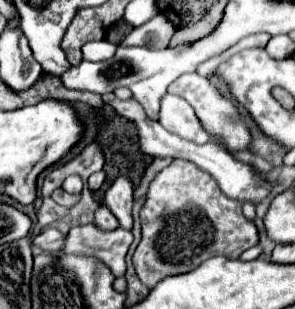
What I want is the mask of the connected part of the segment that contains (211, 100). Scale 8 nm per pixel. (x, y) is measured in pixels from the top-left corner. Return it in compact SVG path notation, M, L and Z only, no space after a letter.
M195 72L193 74L183 74L181 78L177 78L169 86L169 92L177 94L177 96L183 96L195 108L195 114L201 120L201 124L207 130L207 134L215 142L223 144L227 148L227 152L235 154L237 150L247 150L249 148L249 144L251 144L251 130L247 128L247 122L243 120L243 116L241 116L239 108L235 106L235 102L229 96L221 94L219 88L213 86L213 82L209 78L203 78L203 76L195 74Z

